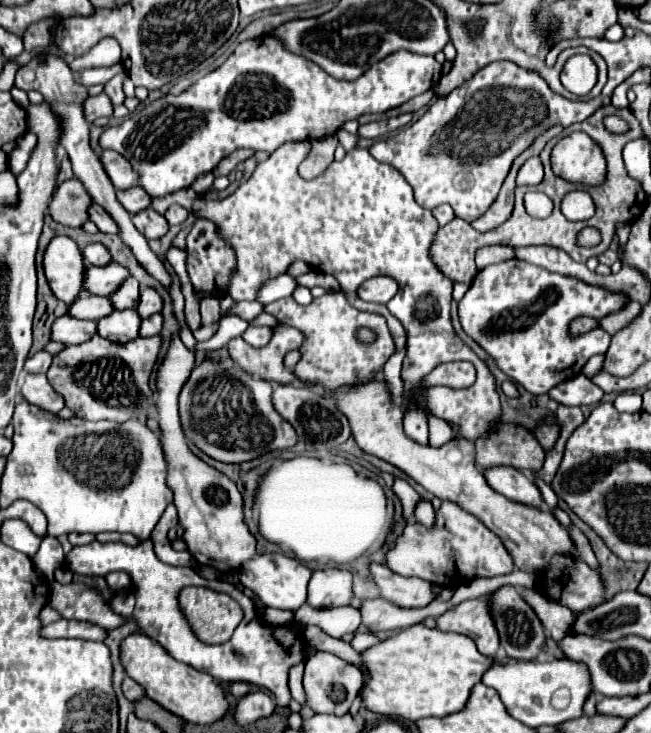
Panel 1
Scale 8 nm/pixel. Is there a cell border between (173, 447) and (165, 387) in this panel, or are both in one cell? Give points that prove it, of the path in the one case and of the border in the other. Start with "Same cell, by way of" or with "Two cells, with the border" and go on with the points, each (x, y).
Same cell, by way of (167, 417)

